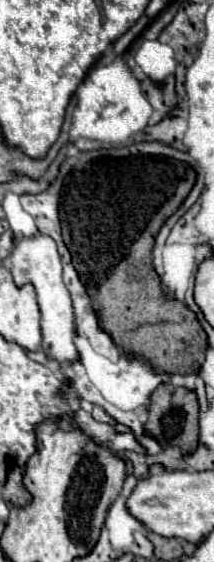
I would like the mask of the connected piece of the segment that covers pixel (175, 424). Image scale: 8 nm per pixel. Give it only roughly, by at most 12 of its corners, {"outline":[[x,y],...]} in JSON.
{"outline":[[158,386],[144,428],[162,448],[198,448],[196,394]]}

